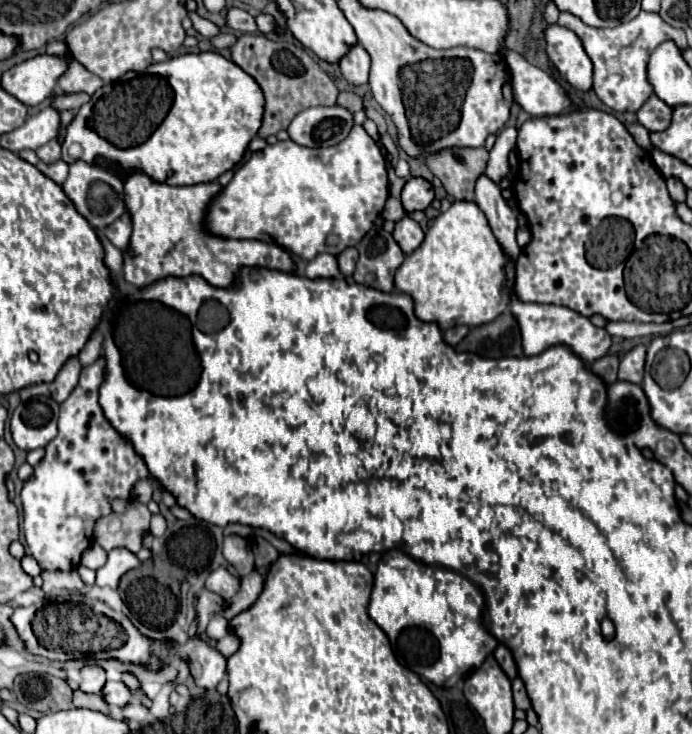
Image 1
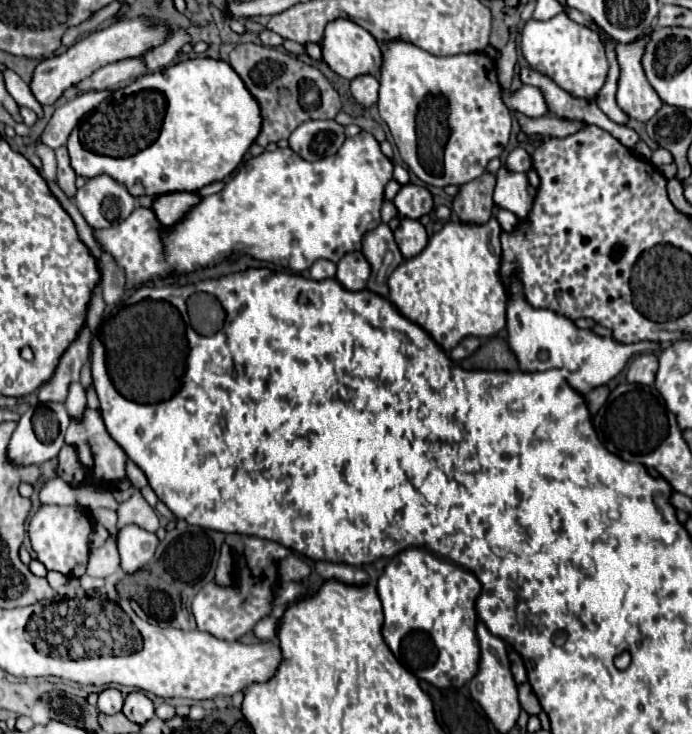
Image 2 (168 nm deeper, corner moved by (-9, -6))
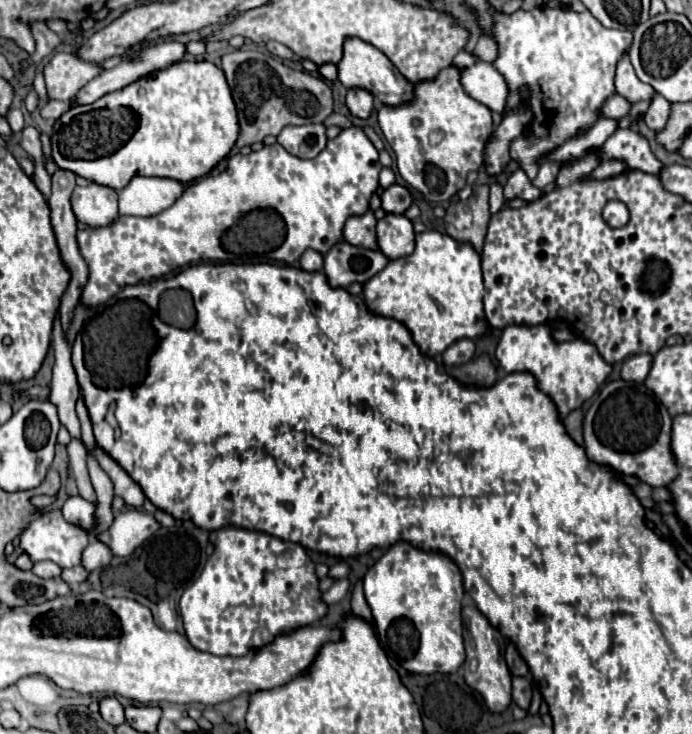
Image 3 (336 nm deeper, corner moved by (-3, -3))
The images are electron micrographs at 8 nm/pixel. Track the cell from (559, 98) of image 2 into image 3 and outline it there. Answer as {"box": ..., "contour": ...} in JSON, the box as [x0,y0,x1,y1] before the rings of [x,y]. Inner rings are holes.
{"box":[597,128,663,174],"contour":[[[619,128],[597,150],[597,156],[601,162],[619,160],[619,162],[625,162],[627,168],[641,170],[647,174],[655,174],[659,172],[659,168],[663,168],[663,164],[653,156],[647,138],[635,130]]]}

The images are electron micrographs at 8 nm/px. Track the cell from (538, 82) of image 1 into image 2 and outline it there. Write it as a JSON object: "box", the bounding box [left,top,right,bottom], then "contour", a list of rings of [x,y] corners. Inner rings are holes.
{"box":[505,85,549,117],"contour":[[[521,85],[517,93],[505,91],[505,105],[527,117],[543,117],[549,113],[543,91],[535,85]]]}

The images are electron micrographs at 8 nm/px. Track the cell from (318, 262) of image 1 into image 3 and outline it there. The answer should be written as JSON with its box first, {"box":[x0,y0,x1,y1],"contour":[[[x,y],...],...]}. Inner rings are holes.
{"box":[299,250,323,272],"contour":[[[305,250],[301,260],[299,260],[299,266],[307,272],[319,272],[323,270],[323,256],[317,252],[317,250]]]}

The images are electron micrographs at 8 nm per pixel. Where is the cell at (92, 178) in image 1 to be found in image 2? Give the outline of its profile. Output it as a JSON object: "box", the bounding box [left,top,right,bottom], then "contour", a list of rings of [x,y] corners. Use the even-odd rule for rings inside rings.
{"box":[75,175,135,229],"contour":[[[97,175],[77,189],[75,205],[93,229],[107,229],[131,215],[135,197],[109,175]]]}

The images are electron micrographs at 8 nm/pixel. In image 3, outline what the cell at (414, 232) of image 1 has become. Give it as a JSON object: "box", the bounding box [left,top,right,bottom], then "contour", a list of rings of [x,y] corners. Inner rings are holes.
{"box":[377,214,415,258],"contour":[[[385,214],[385,218],[377,220],[377,246],[389,258],[409,256],[415,248],[415,232],[411,222],[405,216]]]}

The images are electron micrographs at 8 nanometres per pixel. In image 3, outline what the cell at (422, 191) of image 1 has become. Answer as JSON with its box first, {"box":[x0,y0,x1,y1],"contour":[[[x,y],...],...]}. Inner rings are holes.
{"box":[381,184,411,214],"contour":[[[393,184],[381,194],[381,208],[389,214],[403,214],[411,206],[411,194],[405,186]]]}

